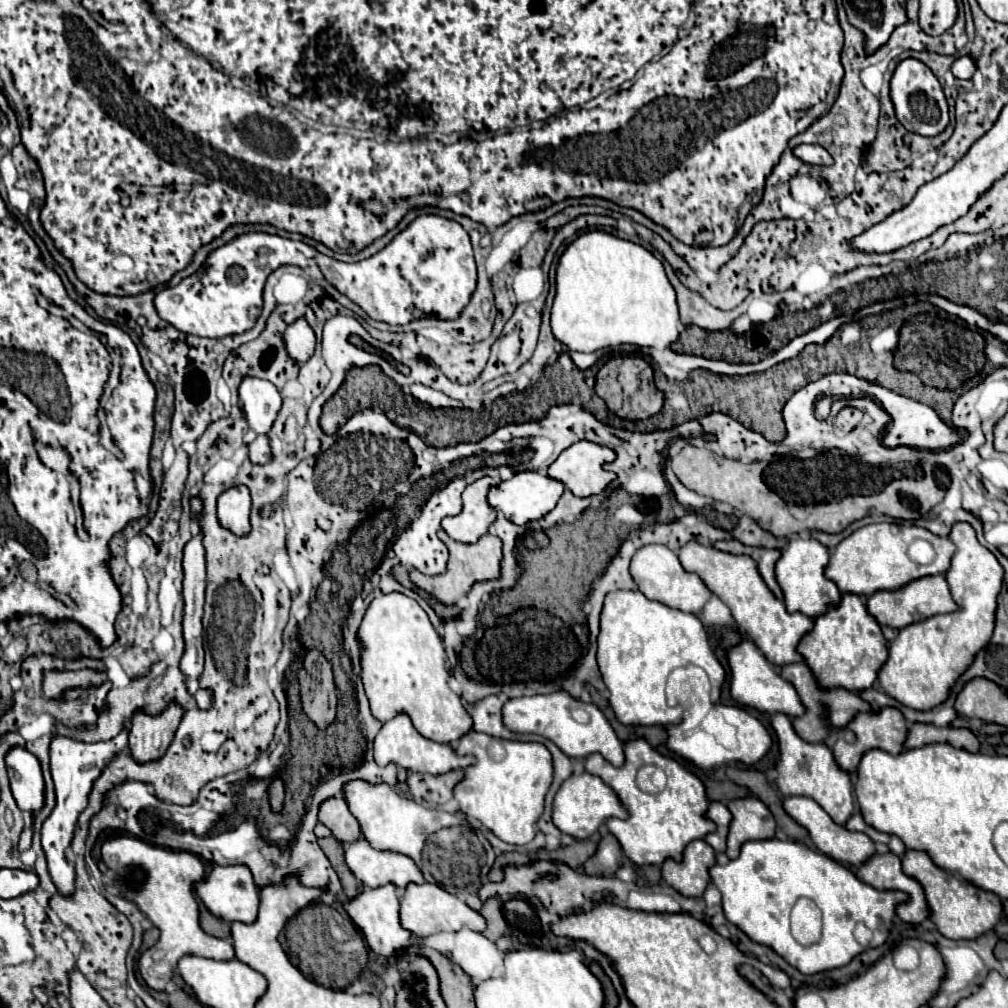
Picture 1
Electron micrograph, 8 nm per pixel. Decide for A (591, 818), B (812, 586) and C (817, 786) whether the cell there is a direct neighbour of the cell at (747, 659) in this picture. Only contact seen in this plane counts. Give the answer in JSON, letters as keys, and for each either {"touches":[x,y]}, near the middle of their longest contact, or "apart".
{"A":"apart","B":"apart","C":{"touches":[782,713]}}

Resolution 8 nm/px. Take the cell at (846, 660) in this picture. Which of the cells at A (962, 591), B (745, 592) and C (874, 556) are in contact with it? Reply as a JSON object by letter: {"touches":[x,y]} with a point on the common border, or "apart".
{"A":{"touches":[882,665]},"B":{"touches":[801,638]},"C":{"touches":[853,593]}}

